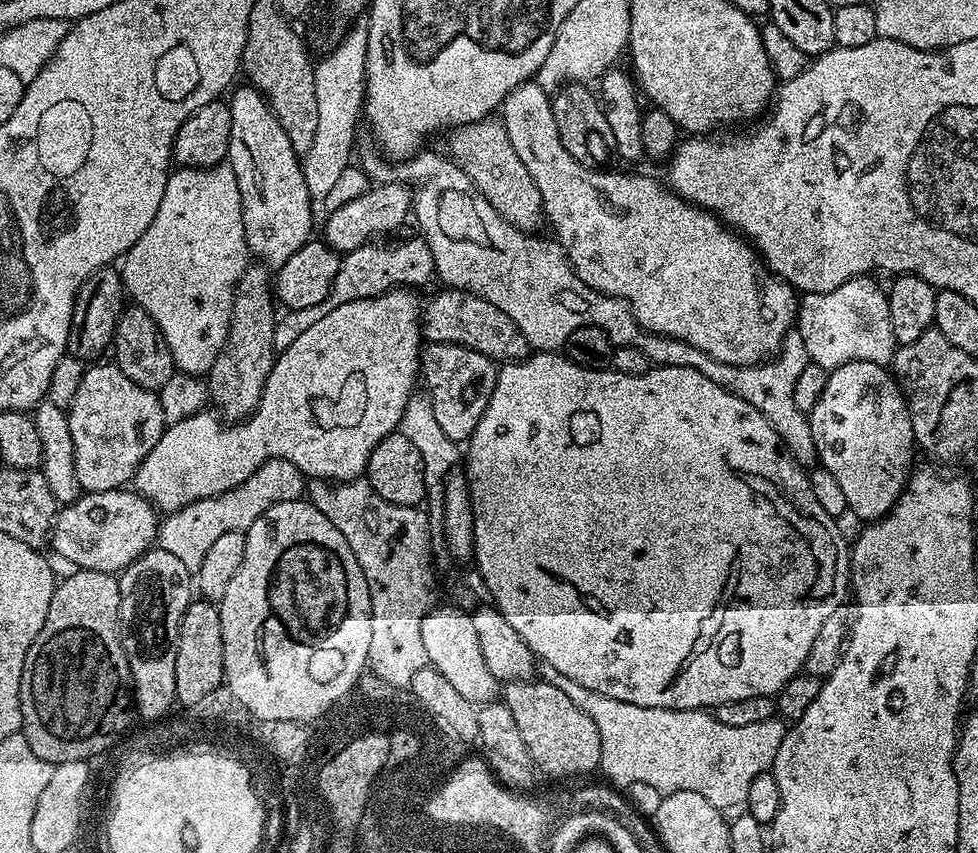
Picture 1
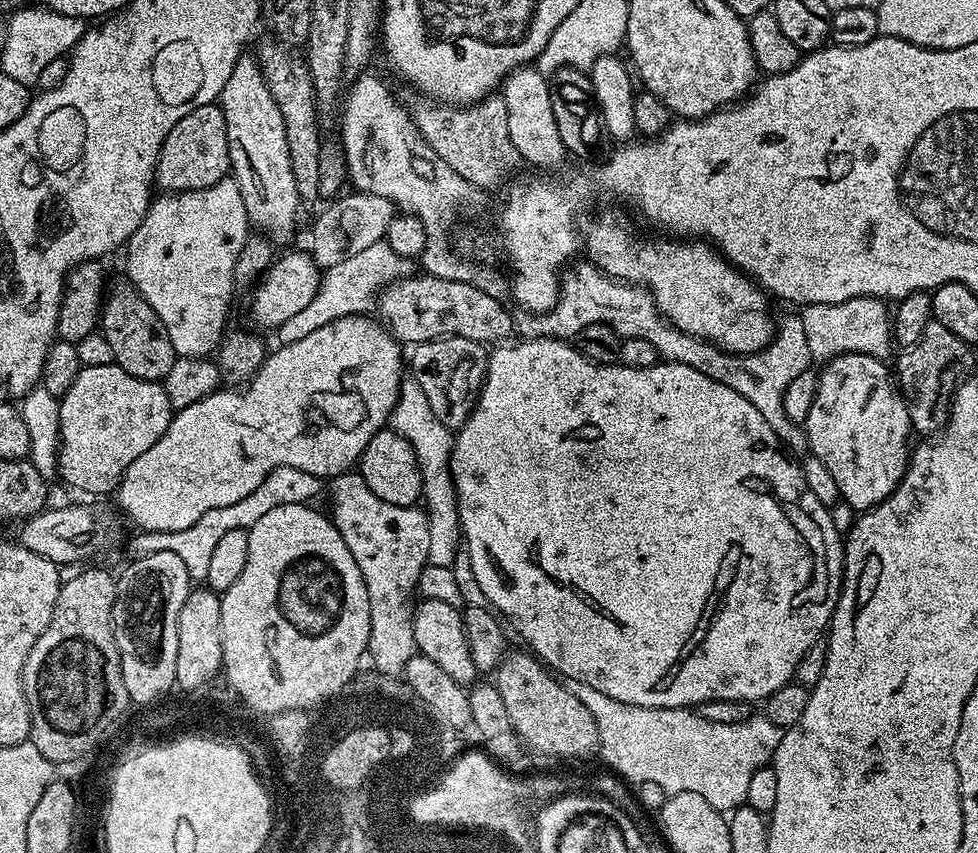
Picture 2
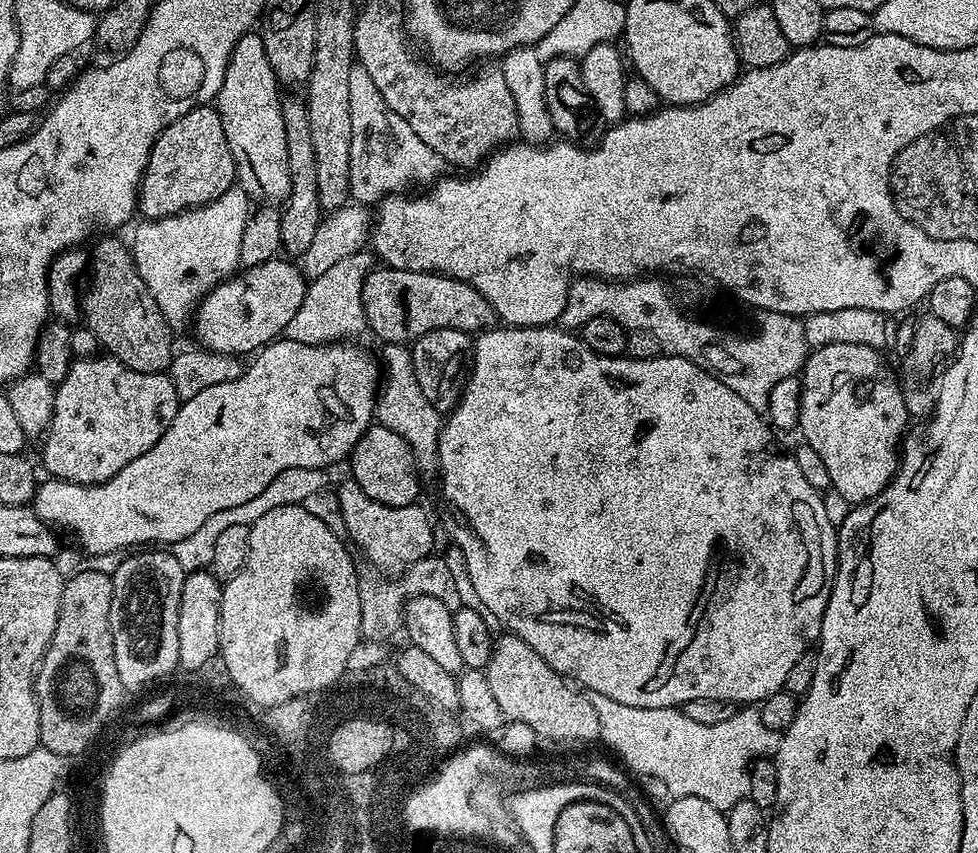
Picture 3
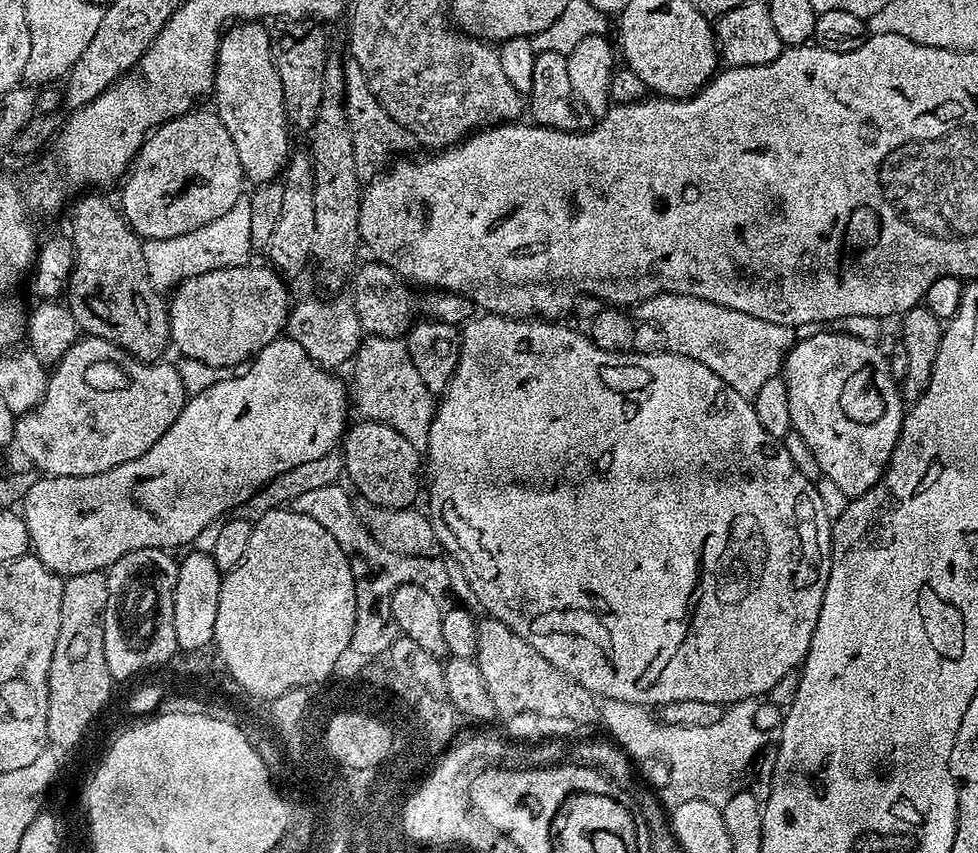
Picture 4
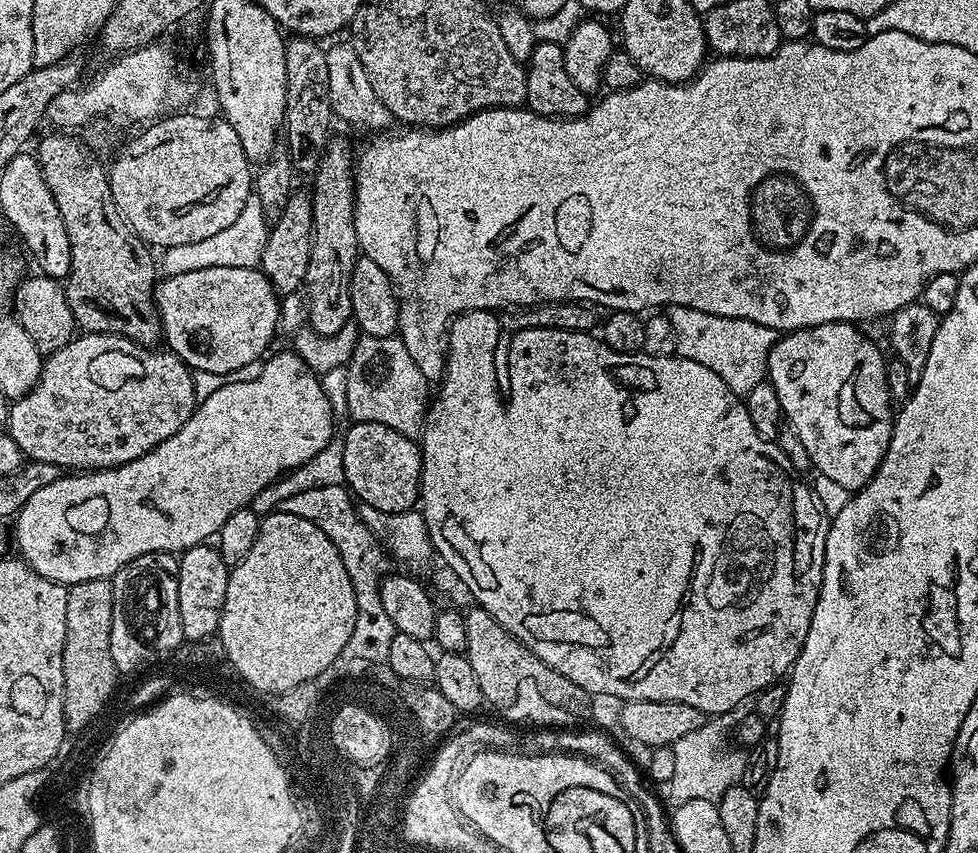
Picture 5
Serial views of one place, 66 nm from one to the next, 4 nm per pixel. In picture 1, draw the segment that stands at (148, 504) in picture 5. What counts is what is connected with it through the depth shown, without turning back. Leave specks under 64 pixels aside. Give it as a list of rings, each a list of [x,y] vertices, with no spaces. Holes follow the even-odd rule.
[[[411,287],[391,288],[388,292],[381,293],[380,296],[346,302],[345,305],[334,306],[328,313],[323,313],[322,318],[315,322],[314,326],[307,327],[284,352],[279,353],[273,359],[272,369],[262,390],[262,398],[247,420],[232,422],[224,426],[228,428],[220,428],[220,424],[222,425],[221,417],[216,414],[211,416],[211,411],[205,410],[194,413],[190,418],[182,418],[182,422],[177,424],[167,425],[162,438],[158,438],[158,446],[154,446],[154,450],[150,450],[150,454],[146,454],[146,458],[135,474],[135,491],[139,492],[145,500],[149,500],[153,508],[161,513],[169,514],[179,511],[180,508],[184,508],[187,504],[198,502],[200,499],[210,498],[234,490],[239,484],[246,482],[260,466],[270,459],[285,459],[287,462],[292,462],[298,470],[304,473],[305,477],[317,480],[347,482],[361,479],[367,473],[368,459],[374,450],[374,446],[378,446],[378,442],[382,442],[382,438],[386,438],[391,432],[399,429],[402,410],[406,410],[406,402],[412,397],[413,391],[418,384],[418,377],[421,375],[422,300],[419,300],[415,294],[417,293]]]

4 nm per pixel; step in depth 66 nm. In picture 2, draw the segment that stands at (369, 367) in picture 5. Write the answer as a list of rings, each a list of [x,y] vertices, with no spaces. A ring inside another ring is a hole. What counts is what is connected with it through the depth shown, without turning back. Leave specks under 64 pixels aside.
[[[405,375],[400,381],[400,393],[390,417],[393,432],[402,434],[406,442],[412,444],[418,458],[418,470],[422,478],[422,509],[428,516],[430,530],[430,548],[428,563],[434,566],[453,567],[462,556],[462,533],[460,530],[460,511],[456,501],[456,487],[452,481],[452,442],[454,432],[438,422],[426,398],[425,391],[411,375]]]

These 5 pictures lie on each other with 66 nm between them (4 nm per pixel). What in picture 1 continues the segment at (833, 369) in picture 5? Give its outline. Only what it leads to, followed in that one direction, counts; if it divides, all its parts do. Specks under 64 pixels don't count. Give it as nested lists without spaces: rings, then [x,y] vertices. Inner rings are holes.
[[[852,361],[828,372],[828,381],[810,413],[816,459],[819,467],[832,475],[848,508],[864,522],[878,520],[896,505],[913,471],[912,448],[916,444],[908,401],[900,391],[895,376],[885,366],[874,362]]]

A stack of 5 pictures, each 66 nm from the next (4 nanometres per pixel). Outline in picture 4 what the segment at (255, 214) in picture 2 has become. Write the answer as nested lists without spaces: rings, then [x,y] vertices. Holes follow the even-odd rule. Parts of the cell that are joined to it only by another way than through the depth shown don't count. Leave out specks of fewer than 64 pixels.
[[[236,22],[221,35],[220,48],[216,51],[216,82],[214,111],[220,121],[230,130],[230,138],[234,138],[234,150],[238,150],[238,162],[242,162],[244,179],[249,185],[259,186],[271,184],[283,173],[288,162],[288,132],[290,125],[288,115],[284,112],[282,98],[282,78],[278,78],[278,70],[272,57],[273,37],[268,36],[260,22]]]

